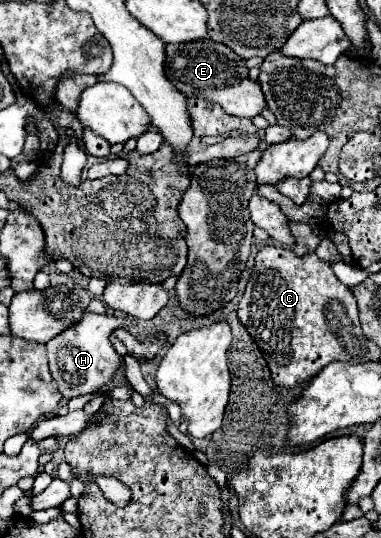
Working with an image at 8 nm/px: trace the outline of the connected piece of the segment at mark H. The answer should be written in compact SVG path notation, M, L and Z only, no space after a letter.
M84 312L80 324L74 324L72 328L68 328L68 332L62 332L60 336L56 336L56 340L50 340L46 344L50 374L58 382L58 390L66 400L80 394L94 394L108 382L112 382L118 368L124 364L124 358L112 348L110 334L118 326L132 326L132 324L136 324L136 319L130 315L114 318L108 314L100 316Z

